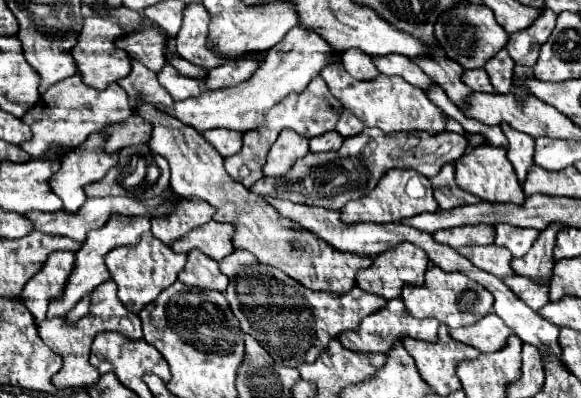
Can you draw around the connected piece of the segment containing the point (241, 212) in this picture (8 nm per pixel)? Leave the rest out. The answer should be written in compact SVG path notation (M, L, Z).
M142 102L136 110L142 118L150 120L154 130L152 138L148 142L150 150L164 156L170 164L172 176L170 176L170 188L180 198L198 196L206 200L210 206L216 208L216 222L230 222L234 226L234 248L252 252L262 264L276 266L288 276L292 276L296 282L310 290L326 290L344 294L354 288L356 284L356 272L358 268L364 270L372 264L370 256L356 256L348 252L336 252L336 248L324 244L312 232L306 228L300 228L300 224L292 224L292 220L284 220L284 216L278 216L278 212L264 204L262 196L252 194L248 188L244 188L240 182L232 180L224 168L224 158L204 140L200 132L196 132L190 126L184 126L180 120L168 116L166 112L156 110L152 104Z

